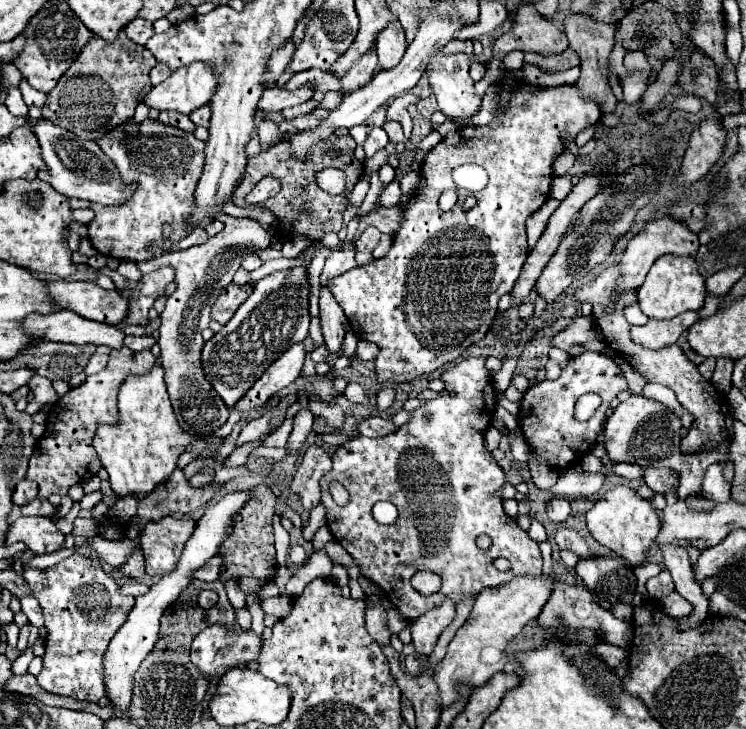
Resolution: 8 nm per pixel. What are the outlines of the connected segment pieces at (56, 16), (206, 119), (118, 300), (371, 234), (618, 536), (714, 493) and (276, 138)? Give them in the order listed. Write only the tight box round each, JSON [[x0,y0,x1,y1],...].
[[14,2,92,94],[190,104,210,128],[48,282,128,324],[356,226,380,252],[586,486,660,566],[704,464,730,502],[258,120,284,150]]

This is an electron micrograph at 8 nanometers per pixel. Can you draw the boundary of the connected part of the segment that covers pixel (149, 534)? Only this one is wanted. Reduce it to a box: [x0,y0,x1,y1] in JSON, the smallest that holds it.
[140,516,194,577]

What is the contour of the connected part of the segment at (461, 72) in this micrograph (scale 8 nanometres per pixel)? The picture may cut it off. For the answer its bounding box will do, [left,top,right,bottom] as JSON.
[426,52,482,120]

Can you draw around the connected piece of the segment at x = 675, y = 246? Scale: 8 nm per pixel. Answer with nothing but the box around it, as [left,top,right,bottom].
[608,218,700,312]

